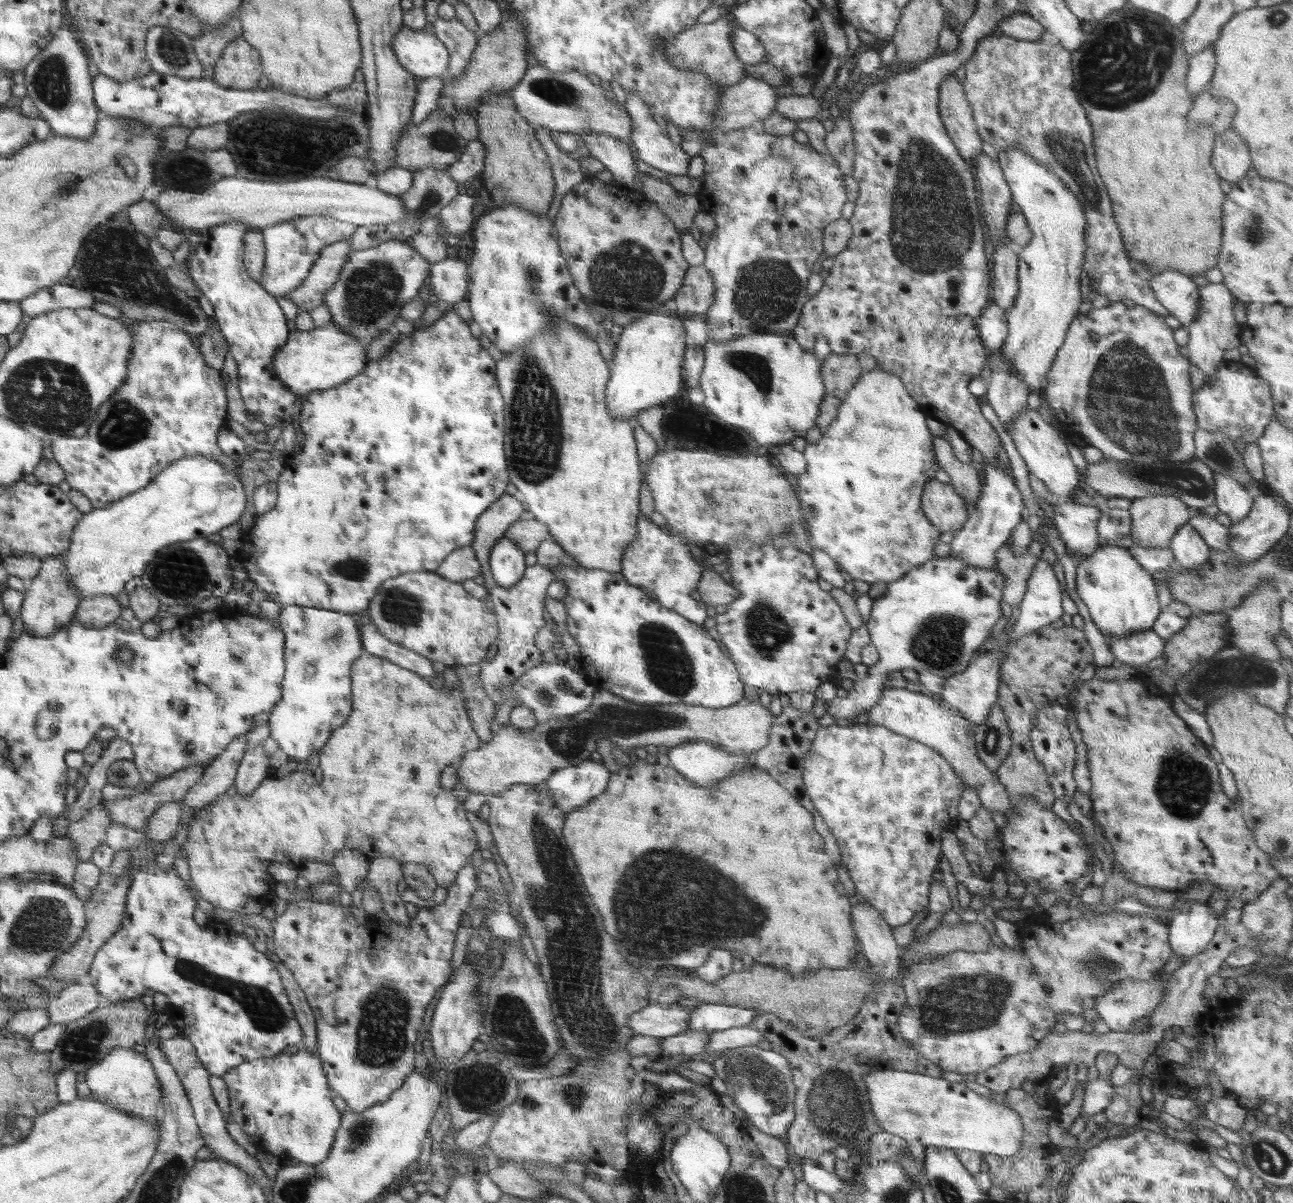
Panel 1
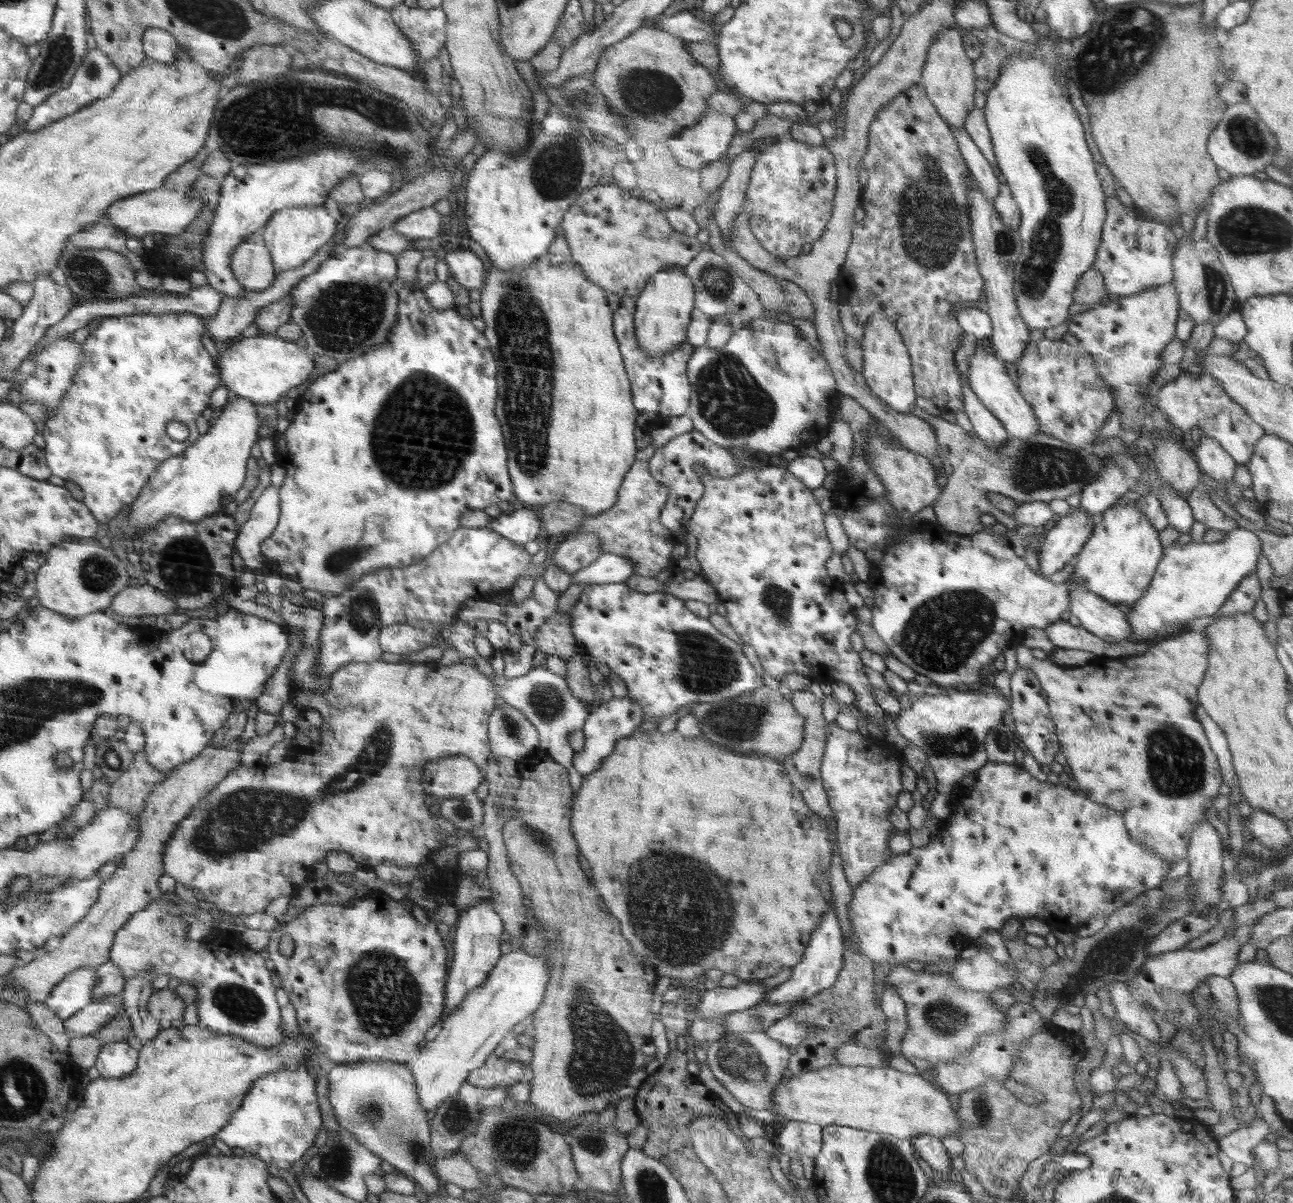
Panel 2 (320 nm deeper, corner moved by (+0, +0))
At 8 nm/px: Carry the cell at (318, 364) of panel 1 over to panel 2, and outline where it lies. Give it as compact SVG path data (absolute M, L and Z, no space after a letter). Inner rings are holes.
M258 335L231 342L227 350L216 356L216 368L220 369L220 385L238 397L258 405L272 405L288 388L306 382L308 374L314 370L314 362L308 356L308 349L298 348L294 341L282 340L275 335Z

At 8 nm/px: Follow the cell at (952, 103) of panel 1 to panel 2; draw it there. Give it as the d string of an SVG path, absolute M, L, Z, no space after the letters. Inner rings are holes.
M950 25L934 37L927 50L920 81L925 88L928 100L936 107L938 115L950 126L956 128L964 126L970 110L975 106L973 60L968 58L964 50L964 32L960 26Z

